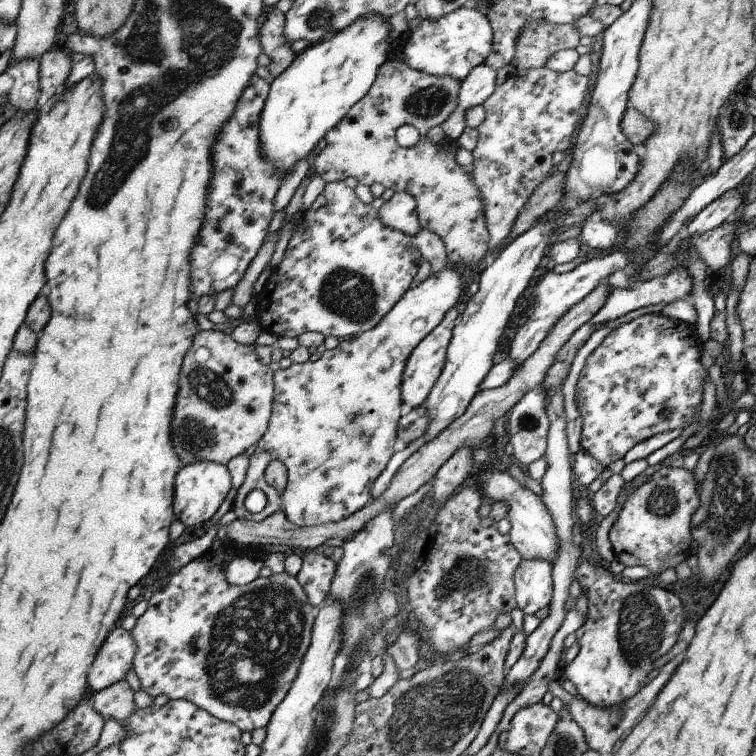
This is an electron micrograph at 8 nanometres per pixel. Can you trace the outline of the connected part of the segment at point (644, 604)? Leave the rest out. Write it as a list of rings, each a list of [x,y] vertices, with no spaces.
[[[586,560],[577,566],[575,577],[582,587],[582,592],[585,592],[588,612],[585,623],[574,632],[579,652],[570,664],[562,667],[563,678],[574,684],[586,702],[600,708],[610,708],[632,698],[646,682],[648,674],[654,670],[654,662],[664,654],[668,654],[668,650],[676,644],[686,622],[682,602],[674,592],[667,590],[662,584],[652,586],[646,584],[644,579],[625,580],[613,576],[603,566],[591,565]]]

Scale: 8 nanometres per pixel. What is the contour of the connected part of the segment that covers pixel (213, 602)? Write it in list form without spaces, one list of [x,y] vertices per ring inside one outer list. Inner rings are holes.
[[[205,553],[202,556],[198,556],[196,560],[188,562],[176,574],[168,575],[162,580],[158,580],[158,582],[154,582],[152,592],[147,610],[137,618],[136,625],[132,628],[136,643],[134,672],[136,672],[136,676],[140,680],[141,689],[154,698],[160,694],[165,694],[170,700],[182,699],[192,702],[198,708],[214,714],[216,718],[235,724],[242,732],[251,733],[252,730],[267,726],[272,713],[280,702],[284,700],[286,693],[292,686],[292,682],[294,682],[294,678],[296,678],[296,674],[298,674],[302,658],[304,658],[304,654],[306,654],[306,650],[310,646],[312,626],[319,610],[314,606],[310,606],[308,596],[300,586],[300,582],[296,580],[296,576],[290,576],[288,572],[283,571],[282,573],[273,573],[268,578],[258,577],[250,584],[234,586],[234,584],[228,584],[225,570],[210,560]]]

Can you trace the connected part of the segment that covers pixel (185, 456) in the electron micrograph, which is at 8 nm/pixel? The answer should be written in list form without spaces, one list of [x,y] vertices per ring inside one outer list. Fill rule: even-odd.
[[[213,329],[199,330],[192,340],[190,350],[184,356],[182,364],[182,372],[180,372],[180,390],[178,390],[178,400],[176,400],[176,408],[174,408],[174,420],[172,420],[172,438],[174,442],[174,452],[180,458],[180,469],[188,464],[194,462],[215,462],[216,464],[223,464],[226,466],[232,458],[244,454],[250,446],[258,443],[266,430],[268,430],[268,423],[271,415],[272,401],[274,398],[274,375],[272,369],[260,362],[258,358],[255,345],[244,346],[236,342],[230,335],[224,331],[216,331]]]

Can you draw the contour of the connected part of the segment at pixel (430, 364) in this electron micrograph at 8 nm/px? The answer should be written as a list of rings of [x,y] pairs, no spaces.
[[[452,307],[444,315],[442,322],[412,350],[412,354],[410,354],[406,361],[402,375],[401,396],[404,404],[408,404],[408,406],[412,406],[414,409],[421,406],[428,394],[430,394],[432,387],[436,384],[438,378],[440,378],[442,369],[446,364],[448,345],[450,344],[450,340],[452,340],[453,330],[458,324],[459,316],[460,312],[458,312],[458,308]]]

